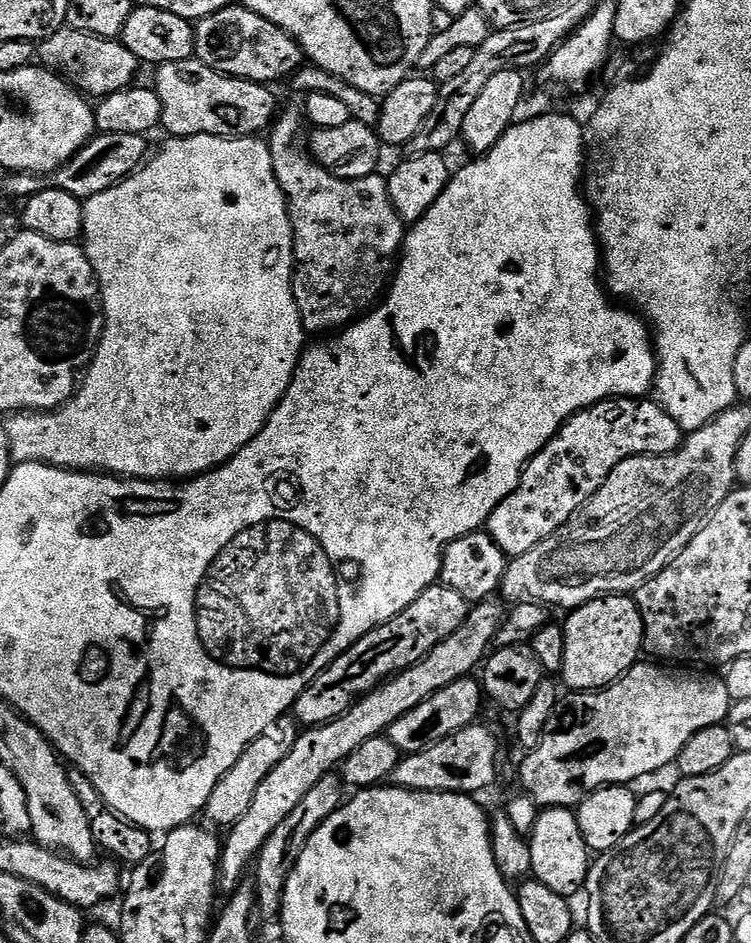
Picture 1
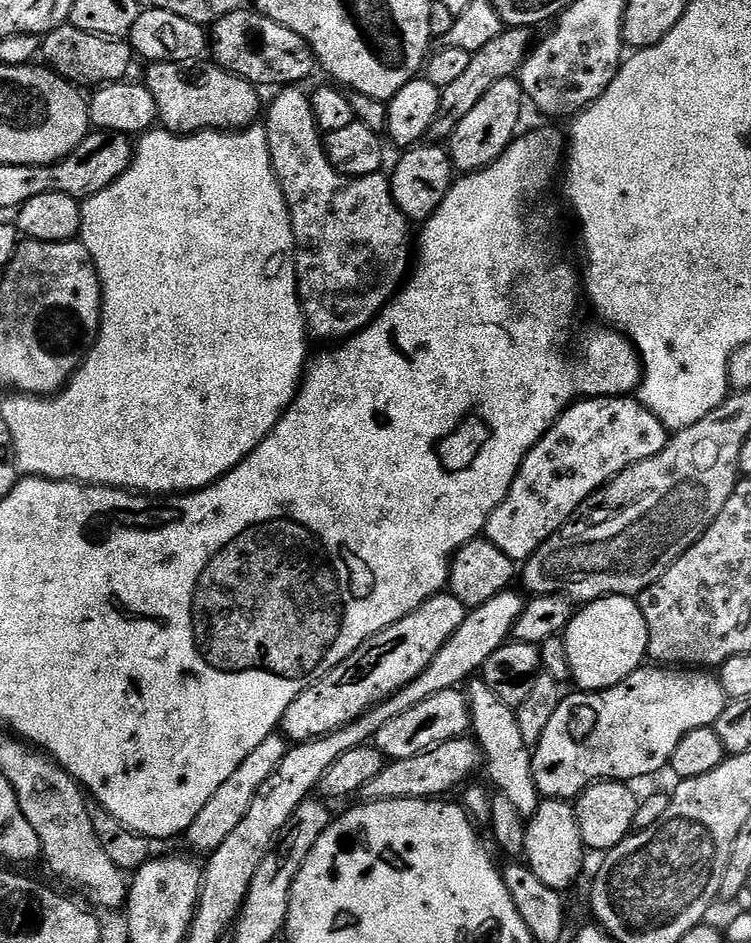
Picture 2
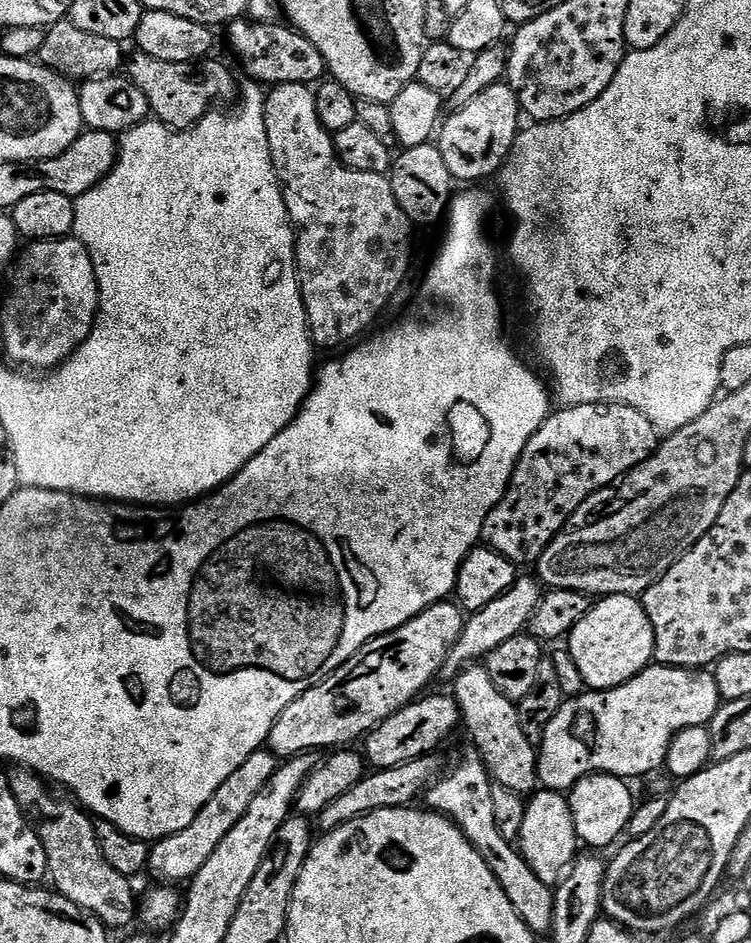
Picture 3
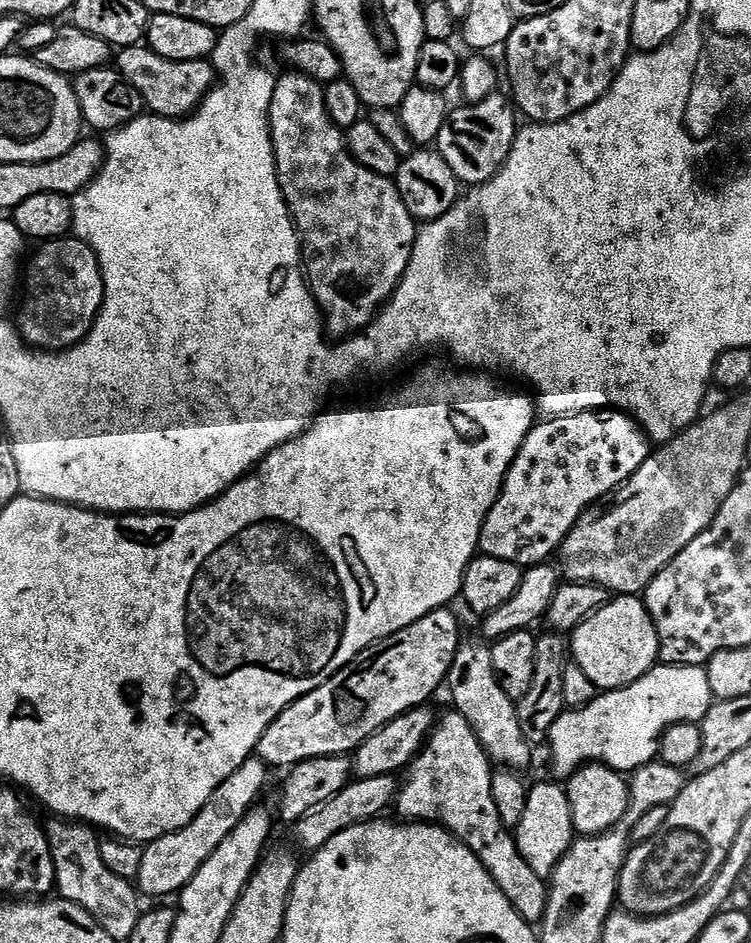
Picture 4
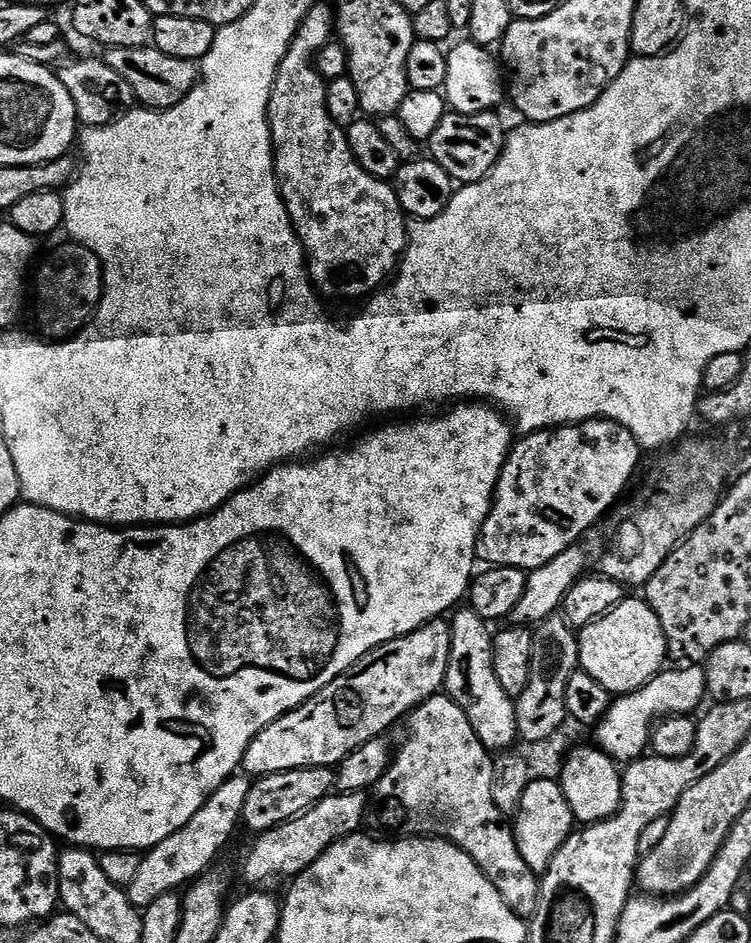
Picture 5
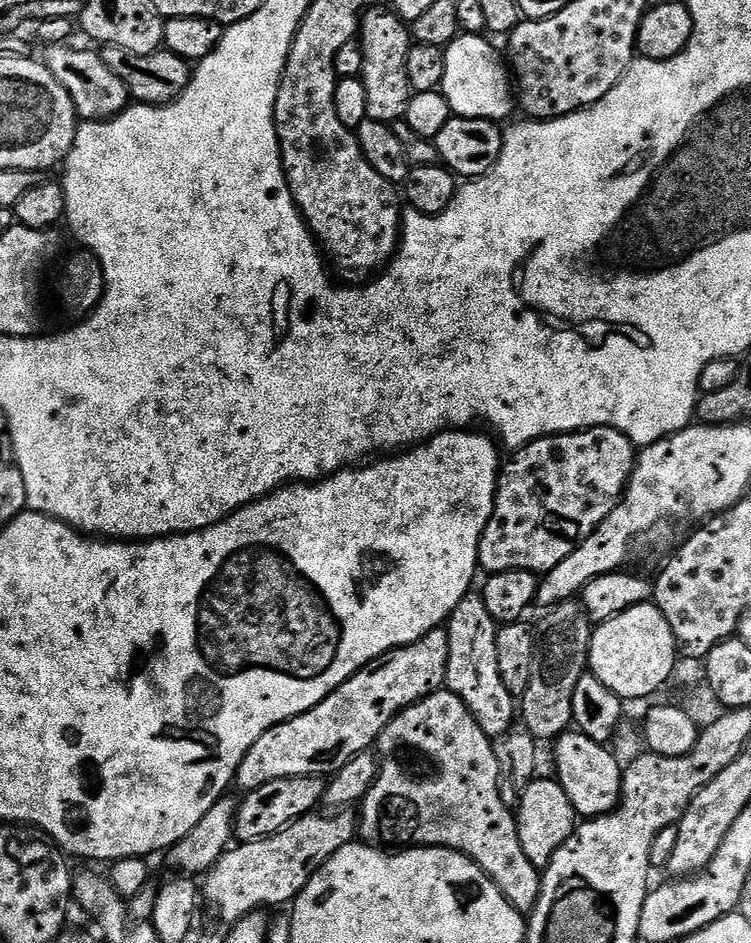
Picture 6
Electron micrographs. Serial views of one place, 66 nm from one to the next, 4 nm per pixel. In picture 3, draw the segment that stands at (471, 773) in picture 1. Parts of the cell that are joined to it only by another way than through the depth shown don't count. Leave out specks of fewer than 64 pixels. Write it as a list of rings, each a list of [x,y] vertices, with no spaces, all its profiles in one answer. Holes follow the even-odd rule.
[[[429,754],[422,758],[414,758],[410,762],[402,762],[398,766],[389,768],[377,768],[369,771],[360,781],[358,786],[346,790],[342,798],[330,802],[321,810],[318,817],[318,828],[321,833],[333,832],[338,826],[350,822],[359,816],[370,814],[374,810],[386,810],[387,808],[407,808],[415,805],[416,800],[427,793],[430,785],[441,775],[439,755]]]

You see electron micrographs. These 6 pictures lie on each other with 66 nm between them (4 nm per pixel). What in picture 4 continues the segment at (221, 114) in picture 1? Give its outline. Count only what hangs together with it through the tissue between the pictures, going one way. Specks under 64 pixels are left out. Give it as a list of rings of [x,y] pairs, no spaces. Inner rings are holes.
[[[147,46],[122,48],[115,53],[115,67],[128,79],[130,86],[138,90],[145,109],[154,116],[183,118],[192,115],[217,83],[216,69],[208,60],[174,62],[154,54]]]

